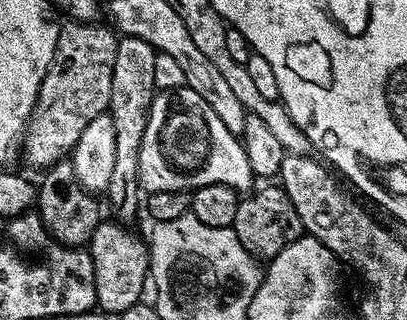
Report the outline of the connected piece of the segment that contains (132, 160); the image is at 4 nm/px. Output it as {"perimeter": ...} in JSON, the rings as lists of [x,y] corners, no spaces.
{"perimeter":[[[123,36],[118,39],[114,75],[111,78],[111,100],[108,113],[115,124],[115,165],[108,181],[105,196],[115,212],[114,217],[122,223],[132,223],[137,214],[139,196],[138,180],[139,148],[142,146],[143,132],[149,119],[149,108],[157,92],[155,84],[155,56],[157,51],[141,37]]]}

